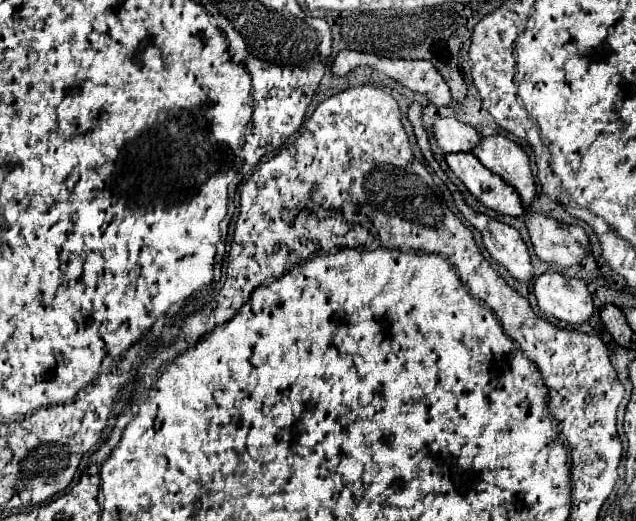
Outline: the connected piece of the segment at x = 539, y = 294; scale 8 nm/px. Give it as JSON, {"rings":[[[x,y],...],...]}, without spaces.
{"rings":[[[548,271],[534,281],[534,295],[542,313],[572,325],[588,321],[594,311],[592,295],[588,293],[586,283],[554,271]]]}

